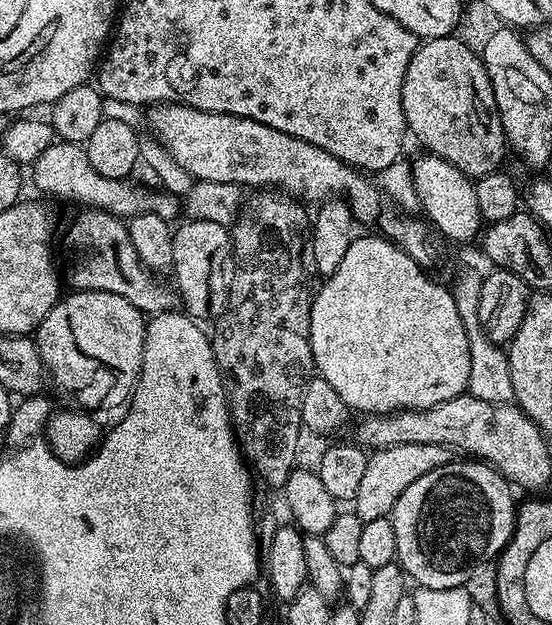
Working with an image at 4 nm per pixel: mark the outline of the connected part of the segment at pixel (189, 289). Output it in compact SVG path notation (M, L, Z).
M191 219L184 220L179 227L175 227L172 235L174 256L170 267L170 274L176 277L175 287L178 289L178 298L183 309L193 319L201 320L212 310L212 301L216 293L227 287L230 278L230 263L232 256L232 235L229 227L216 224L211 220Z

